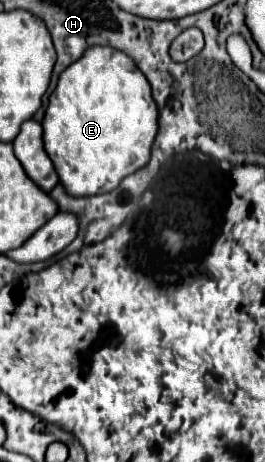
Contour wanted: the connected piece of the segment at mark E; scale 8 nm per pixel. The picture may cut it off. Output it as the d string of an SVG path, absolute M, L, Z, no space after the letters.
M89 46L83 56L63 72L57 88L49 96L49 106L43 118L45 150L55 164L61 184L71 196L111 192L125 176L141 170L151 158L151 146L157 130L159 108L155 106L145 74L125 52L111 46Z

